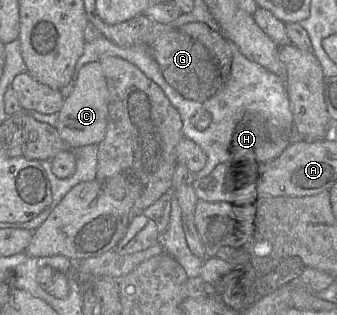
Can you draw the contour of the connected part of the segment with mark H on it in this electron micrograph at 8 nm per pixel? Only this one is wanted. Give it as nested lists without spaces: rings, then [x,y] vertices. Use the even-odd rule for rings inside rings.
[[[102,35],[92,41],[84,42],[83,54],[75,65],[71,80],[60,90],[61,95],[64,99],[68,97],[79,70],[85,64],[97,62],[102,56],[120,57],[137,66],[161,88],[181,117],[183,137],[194,141],[206,155],[205,166],[195,173],[196,179],[207,176],[218,164],[271,163],[280,157],[290,144],[289,135],[293,128],[293,115],[285,81],[260,64],[249,60],[232,39],[228,40],[232,50],[230,73],[223,80],[220,90],[202,102],[184,98],[166,82],[158,63],[146,45],[118,46]],[[204,111],[211,115],[211,123],[205,130],[199,131],[195,128],[193,119],[197,113]]]

